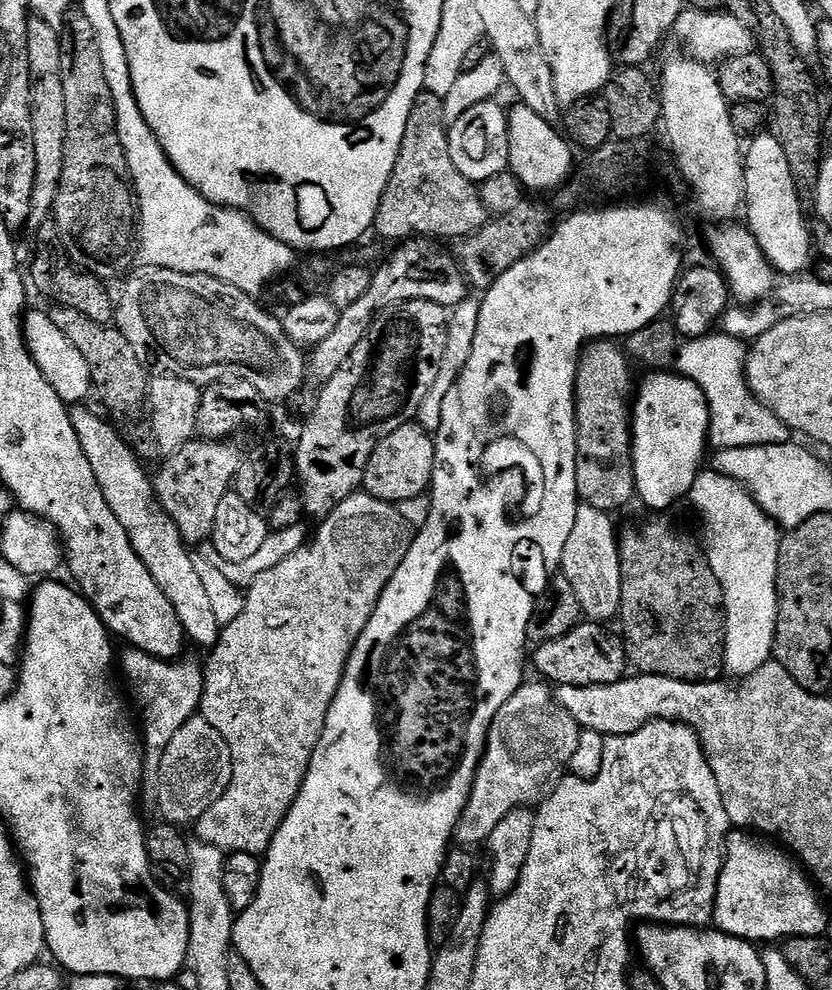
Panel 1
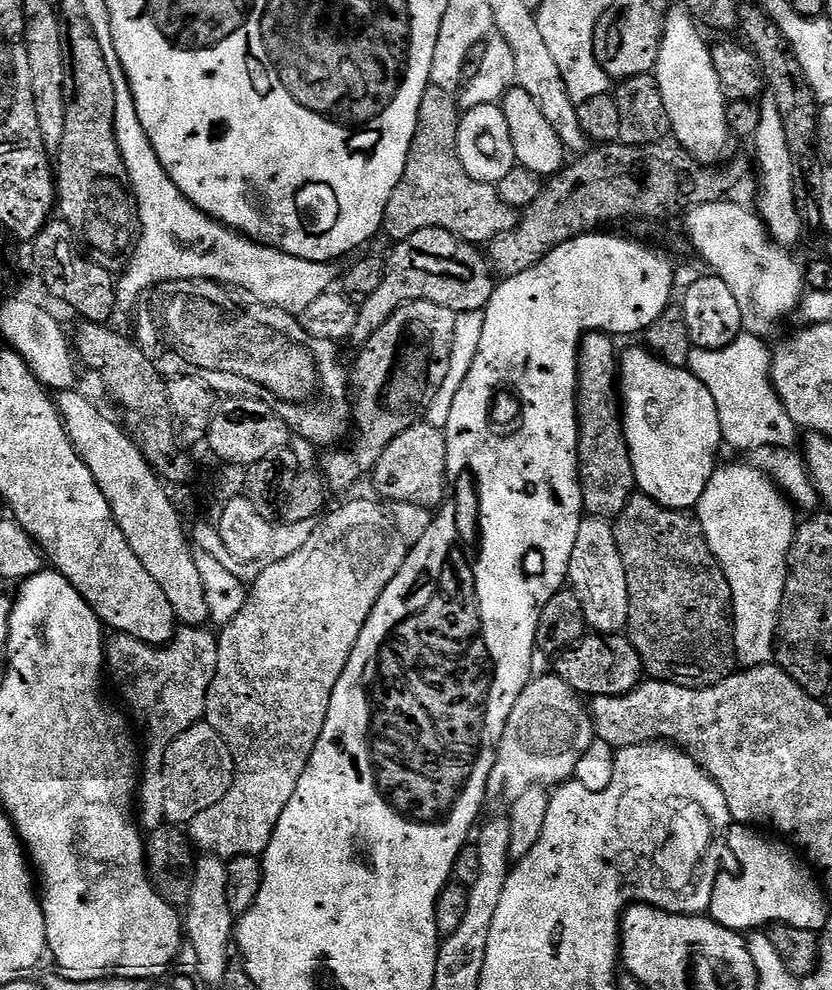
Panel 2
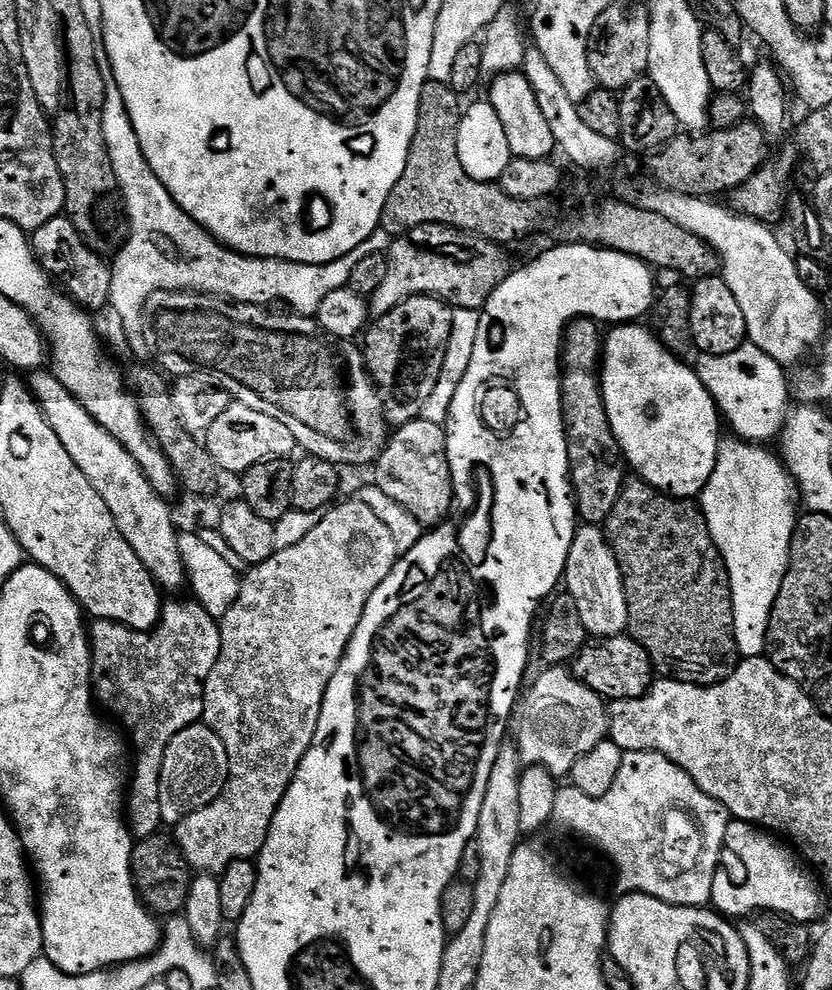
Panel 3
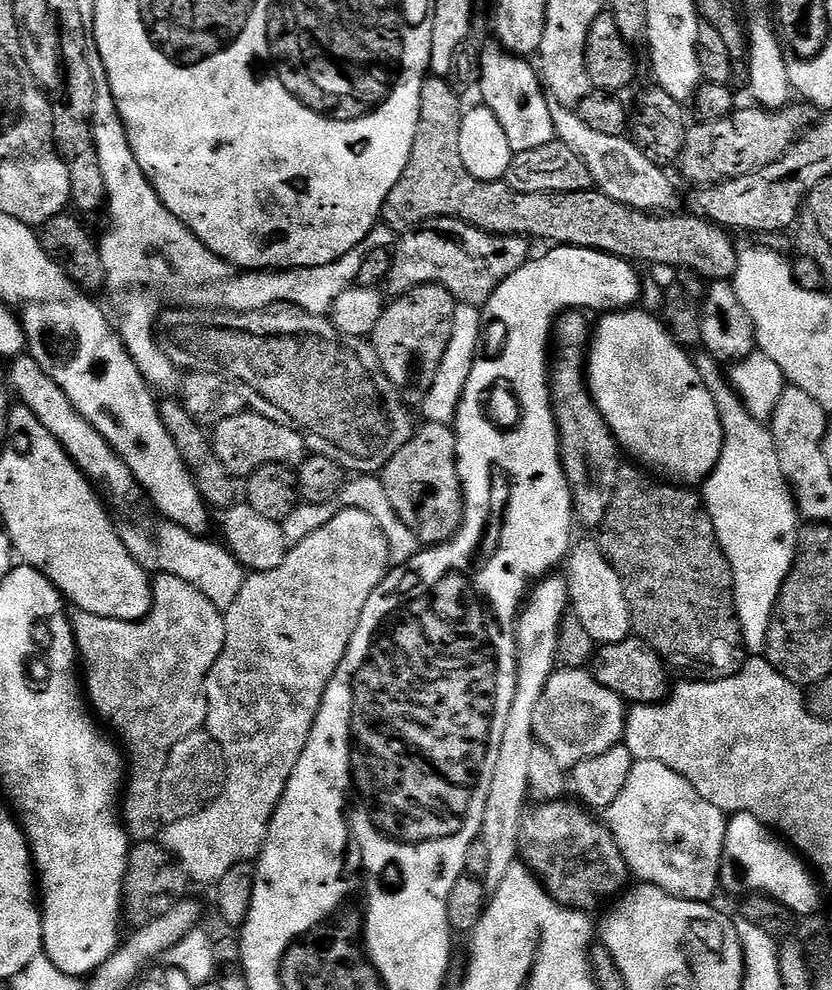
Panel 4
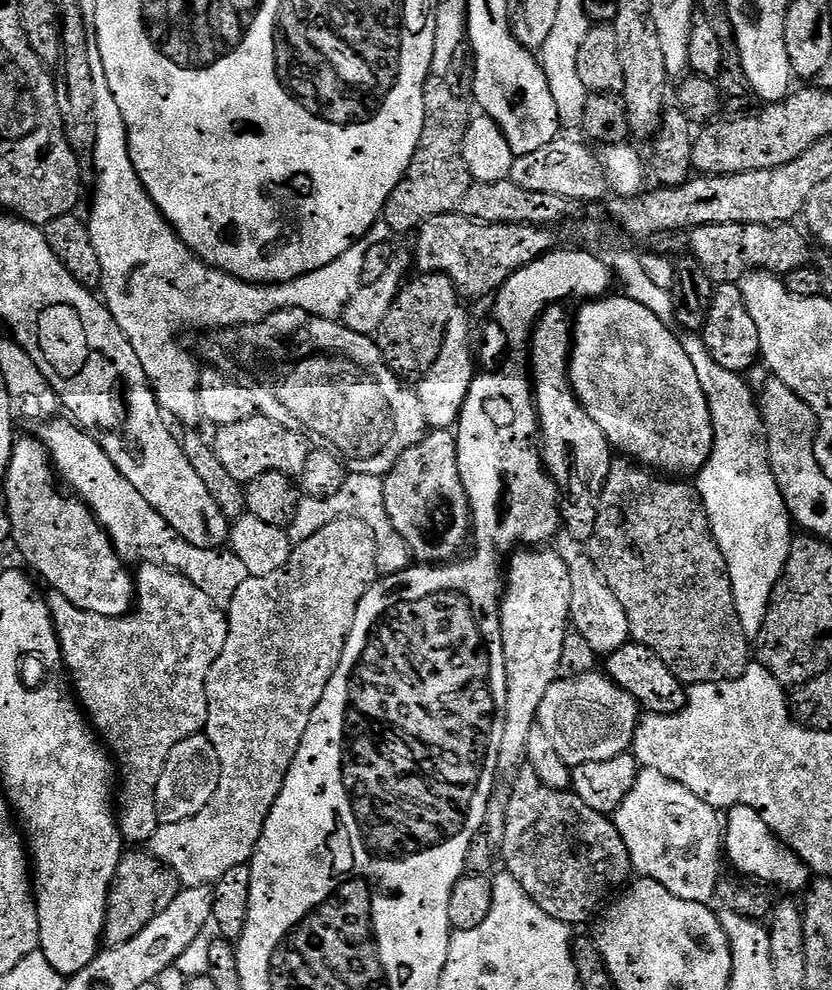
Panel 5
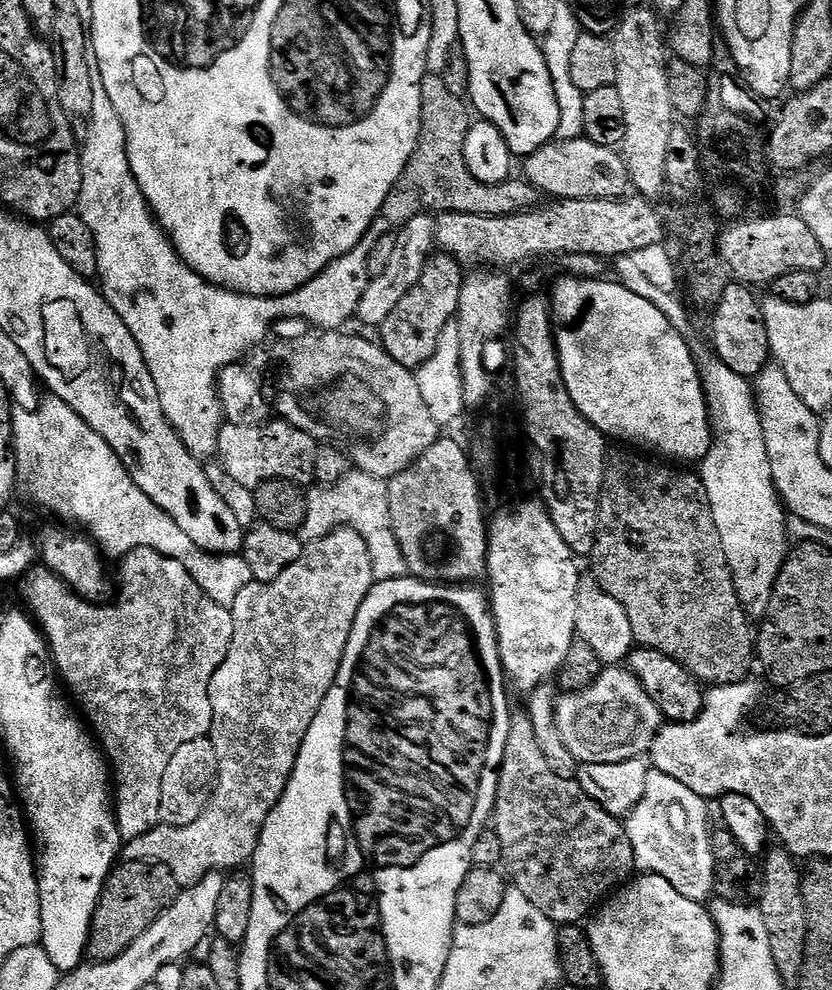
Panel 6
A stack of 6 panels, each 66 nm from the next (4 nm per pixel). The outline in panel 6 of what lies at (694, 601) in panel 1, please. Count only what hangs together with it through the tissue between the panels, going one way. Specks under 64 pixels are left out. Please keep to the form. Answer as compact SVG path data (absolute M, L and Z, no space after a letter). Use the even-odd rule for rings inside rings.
M624 450L628 452L616 452L607 457L604 465L604 481L602 482L602 490L600 491L600 513L596 519L596 530L594 533L594 541L596 545L592 548L592 572L594 575L595 583L599 584L602 590L606 590L606 594L610 594L610 598L614 598L614 602L618 602L618 606L622 606L622 610L626 610L626 618L630 618L630 630L632 631L633 641L641 648L649 648L650 646L656 646L656 650L662 654L666 654L670 658L674 658L674 662L678 662L683 666L686 671L691 672L696 677L697 681L703 682L706 678L710 678L710 686L712 686L712 678L718 678L718 684L737 684L740 680L749 679L750 672L748 667L751 666L752 660L754 664L754 628L751 628L750 617L747 612L744 611L744 605L740 603L738 594L736 593L736 583L732 577L732 571L728 565L728 559L726 558L726 550L722 546L722 534L718 534L718 526L714 526L714 514L712 513L712 507L708 501L708 495L704 489L704 484L700 481L699 475L693 474L692 476L688 472L679 472L676 468L667 468L664 464L655 464L652 460L643 460L640 455L632 450Z

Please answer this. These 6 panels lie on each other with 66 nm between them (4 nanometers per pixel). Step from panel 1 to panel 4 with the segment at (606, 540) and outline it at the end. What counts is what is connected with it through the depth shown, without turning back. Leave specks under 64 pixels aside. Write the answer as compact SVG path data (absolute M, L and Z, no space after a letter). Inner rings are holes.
M595 539L584 540L580 545L578 544L569 551L566 557L566 565L568 564L566 579L571 615L576 616L578 622L582 622L582 626L586 626L590 638L595 640L597 645L617 644L629 639L632 632L632 619L622 582L602 554L600 545Z

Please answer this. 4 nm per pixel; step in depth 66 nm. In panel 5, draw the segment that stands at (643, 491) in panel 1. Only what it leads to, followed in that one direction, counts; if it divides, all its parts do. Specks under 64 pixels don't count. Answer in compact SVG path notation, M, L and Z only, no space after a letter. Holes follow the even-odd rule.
M627 294L620 296L605 295L603 298L592 298L574 312L574 323L572 325L572 358L568 366L568 376L572 379L572 390L576 393L576 398L580 402L586 414L598 422L602 434L612 443L613 449L625 457L634 459L637 463L645 467L662 471L666 474L683 476L682 474L697 473L703 468L705 462L709 460L712 453L712 415L710 406L706 402L706 394L702 394L702 386L698 383L698 374L694 374L694 366L690 362L690 354L682 350L682 342L678 342L675 332L671 332L660 319L646 306L634 302Z

